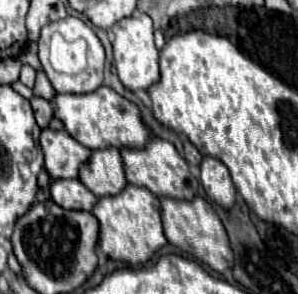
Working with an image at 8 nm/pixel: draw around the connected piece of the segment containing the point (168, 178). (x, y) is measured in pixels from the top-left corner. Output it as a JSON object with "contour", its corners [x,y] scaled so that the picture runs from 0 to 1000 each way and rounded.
{"contour":[[[503,473],[490,507],[403,507],[409,541],[416,541],[416,575],[423,575],[423,609],[443,629],[463,636],[490,636],[503,643],[517,663],[530,670],[564,670],[564,677],[617,677],[617,684],[644,684],[658,670],[658,650],[671,636],[671,616],[638,588],[631,554],[617,548],[617,534],[604,534],[604,520],[591,514],[591,500],[550,473]]]}

